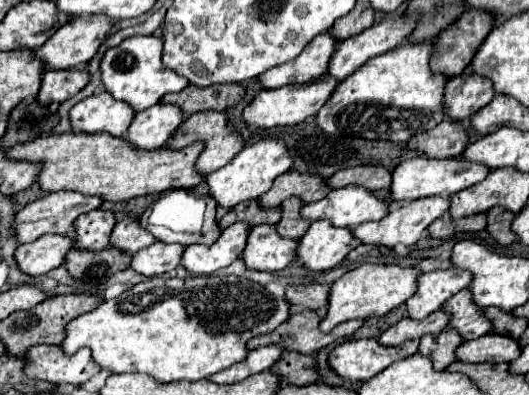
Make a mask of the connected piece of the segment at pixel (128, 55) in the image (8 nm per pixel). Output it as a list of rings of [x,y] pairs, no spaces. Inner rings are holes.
[[[149,35],[149,37],[129,37],[121,45],[107,49],[107,53],[103,55],[101,65],[99,65],[105,91],[111,93],[115,99],[133,105],[135,111],[143,111],[143,109],[159,103],[159,99],[165,93],[175,93],[175,91],[181,91],[183,87],[187,87],[189,83],[181,75],[163,67],[161,47],[163,47],[163,41],[159,37]]]

